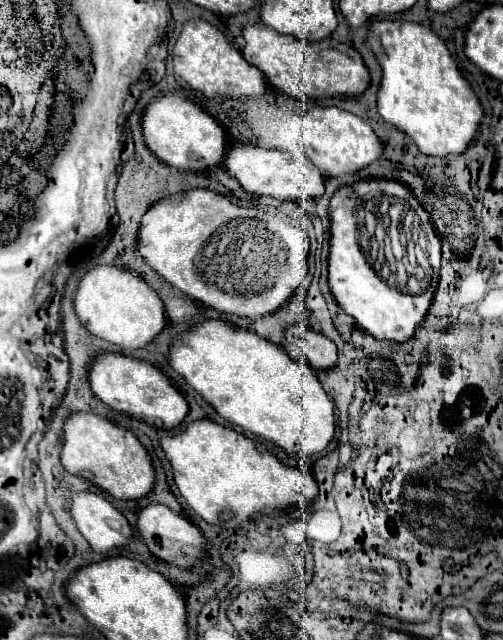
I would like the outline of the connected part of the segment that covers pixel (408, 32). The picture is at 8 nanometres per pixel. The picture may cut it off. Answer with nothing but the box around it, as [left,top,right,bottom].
[366,20,482,156]

